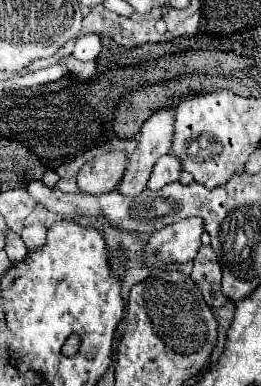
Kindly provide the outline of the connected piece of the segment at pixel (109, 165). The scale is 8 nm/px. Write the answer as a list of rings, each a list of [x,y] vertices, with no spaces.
[[[108,152],[88,160],[78,172],[78,186],[86,194],[112,192],[126,170],[126,152]]]

